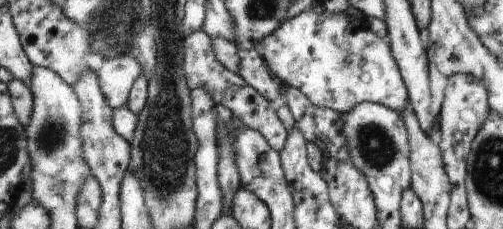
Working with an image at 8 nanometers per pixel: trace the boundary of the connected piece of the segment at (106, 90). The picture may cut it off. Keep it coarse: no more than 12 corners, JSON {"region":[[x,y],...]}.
{"region":[[128,54],[105,58],[96,71],[107,105],[126,105],[142,74]]}

